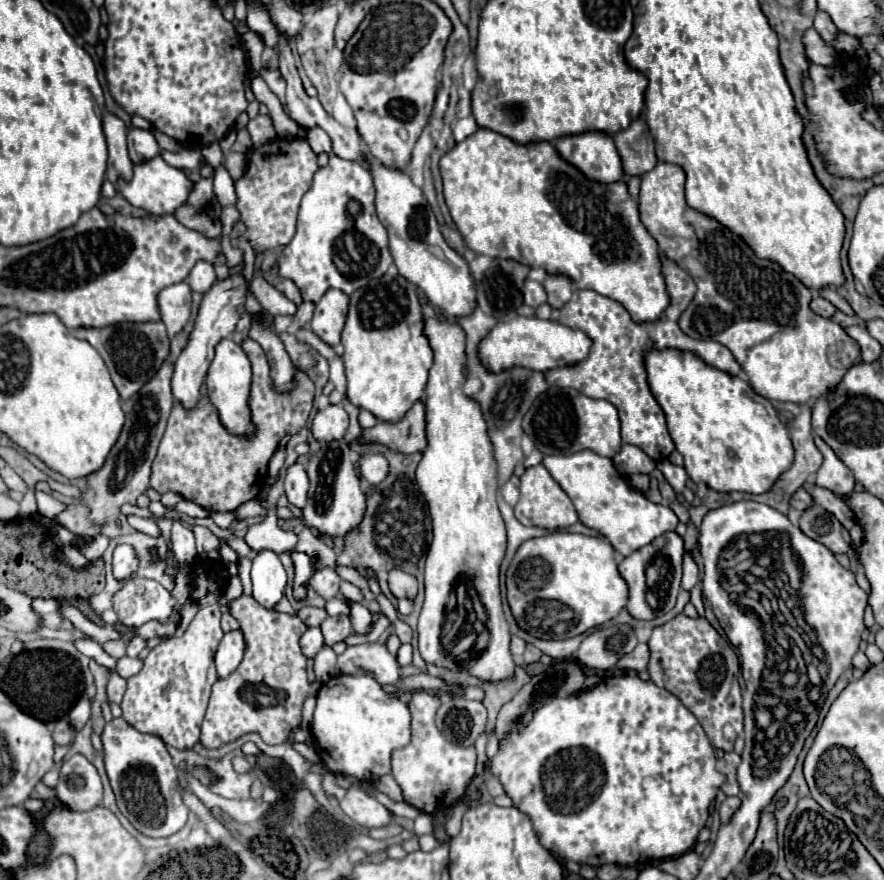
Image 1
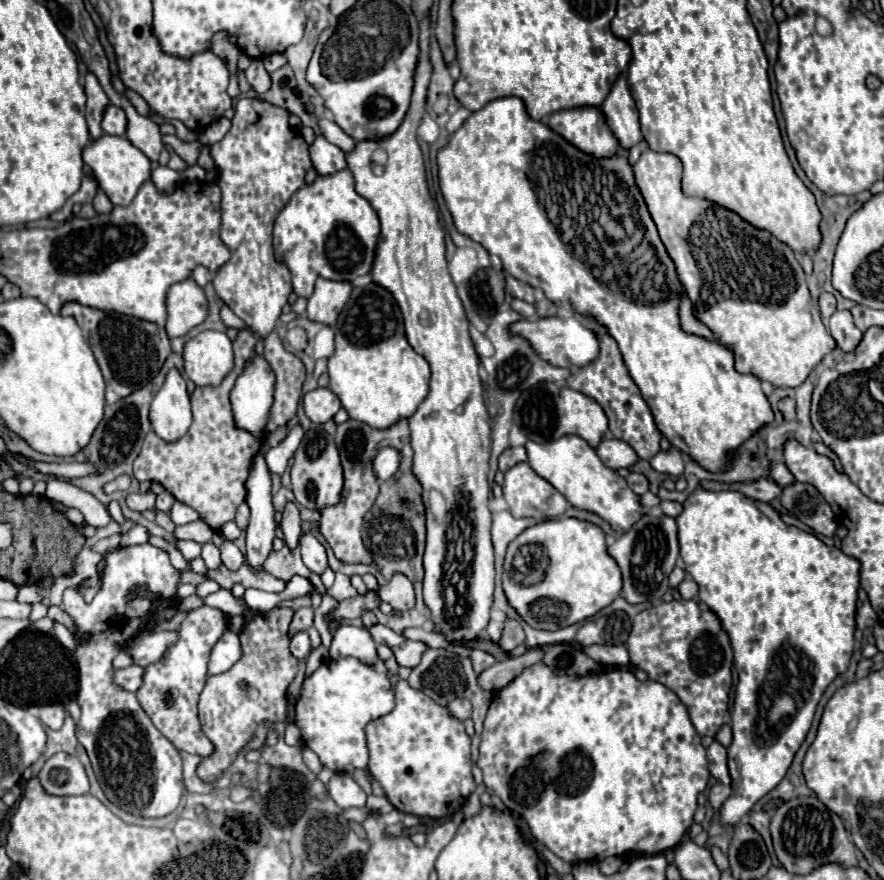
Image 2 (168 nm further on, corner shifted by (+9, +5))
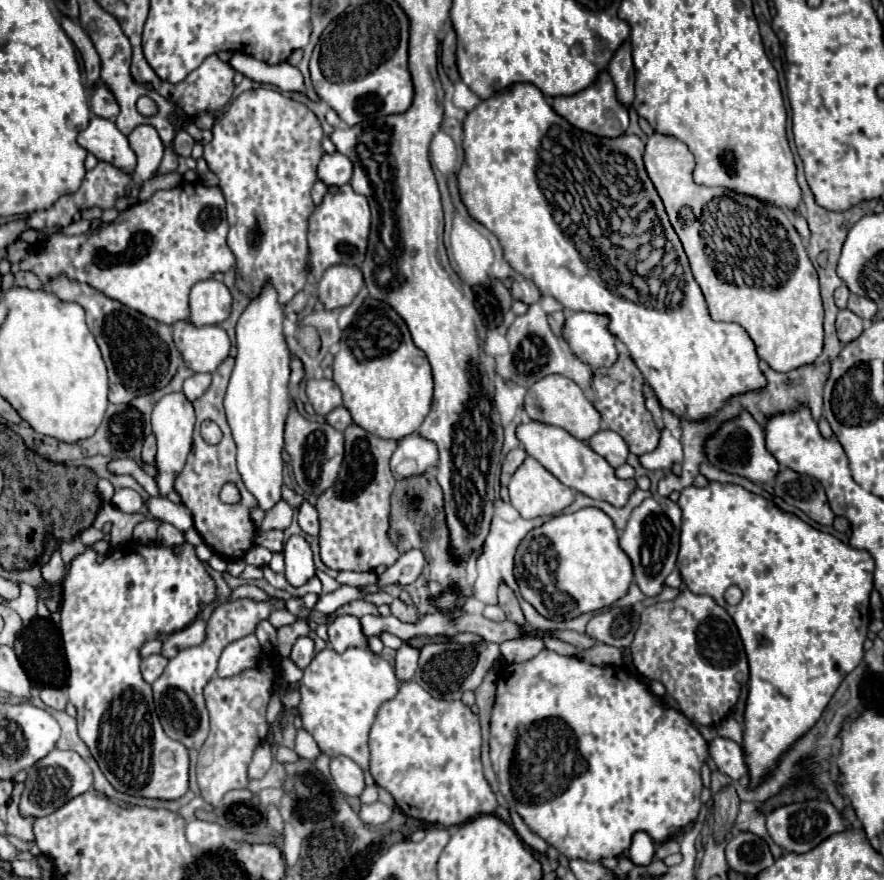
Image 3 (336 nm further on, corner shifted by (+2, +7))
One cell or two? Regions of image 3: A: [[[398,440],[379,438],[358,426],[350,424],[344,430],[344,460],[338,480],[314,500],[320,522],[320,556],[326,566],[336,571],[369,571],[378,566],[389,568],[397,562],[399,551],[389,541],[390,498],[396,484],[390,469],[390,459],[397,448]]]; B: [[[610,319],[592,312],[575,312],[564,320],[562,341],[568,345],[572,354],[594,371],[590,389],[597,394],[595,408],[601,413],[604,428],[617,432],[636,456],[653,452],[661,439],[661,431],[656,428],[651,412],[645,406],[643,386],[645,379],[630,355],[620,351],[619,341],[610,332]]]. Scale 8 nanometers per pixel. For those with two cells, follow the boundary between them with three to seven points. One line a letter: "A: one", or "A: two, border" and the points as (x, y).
A: one
B: two, border (620, 351), (613, 363), (604, 371), (599, 369), (594, 371)

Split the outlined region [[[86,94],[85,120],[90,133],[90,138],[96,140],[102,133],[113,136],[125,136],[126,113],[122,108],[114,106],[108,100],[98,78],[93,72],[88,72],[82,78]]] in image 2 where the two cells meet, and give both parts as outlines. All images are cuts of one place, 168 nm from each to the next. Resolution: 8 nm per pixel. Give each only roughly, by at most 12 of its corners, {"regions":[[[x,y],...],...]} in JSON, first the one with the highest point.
{"regions":[[[93,72],[82,78],[86,94],[85,120],[90,138],[102,136],[100,127],[111,104]],[[107,104],[102,115],[103,133],[125,136],[126,113]]]}

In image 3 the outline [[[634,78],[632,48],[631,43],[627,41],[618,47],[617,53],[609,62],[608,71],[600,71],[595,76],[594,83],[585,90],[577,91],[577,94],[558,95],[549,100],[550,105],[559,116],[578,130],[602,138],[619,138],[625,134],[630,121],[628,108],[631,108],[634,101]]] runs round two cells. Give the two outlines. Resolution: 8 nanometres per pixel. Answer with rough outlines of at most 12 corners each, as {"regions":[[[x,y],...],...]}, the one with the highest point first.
{"regions":[[[629,41],[608,66],[616,97],[625,109],[634,101],[635,69]],[[609,71],[550,99],[578,130],[619,138],[630,121]]]}

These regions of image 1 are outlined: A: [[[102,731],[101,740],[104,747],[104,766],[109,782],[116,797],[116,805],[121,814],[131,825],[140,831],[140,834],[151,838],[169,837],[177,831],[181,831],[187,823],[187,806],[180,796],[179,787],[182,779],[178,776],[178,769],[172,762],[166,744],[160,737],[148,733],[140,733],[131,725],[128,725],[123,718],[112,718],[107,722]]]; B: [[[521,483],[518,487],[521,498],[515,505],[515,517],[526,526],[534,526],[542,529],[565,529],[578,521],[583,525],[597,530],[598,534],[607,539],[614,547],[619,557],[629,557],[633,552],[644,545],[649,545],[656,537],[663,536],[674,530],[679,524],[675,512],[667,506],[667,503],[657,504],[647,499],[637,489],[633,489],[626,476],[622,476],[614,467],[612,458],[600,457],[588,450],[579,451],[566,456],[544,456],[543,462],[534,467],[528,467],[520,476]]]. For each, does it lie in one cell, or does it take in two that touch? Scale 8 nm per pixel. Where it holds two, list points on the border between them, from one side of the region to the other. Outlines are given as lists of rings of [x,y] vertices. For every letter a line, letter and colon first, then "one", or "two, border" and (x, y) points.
A: one
B: two, border (542, 463), (550, 476), (568, 496), (574, 506), (578, 520)

